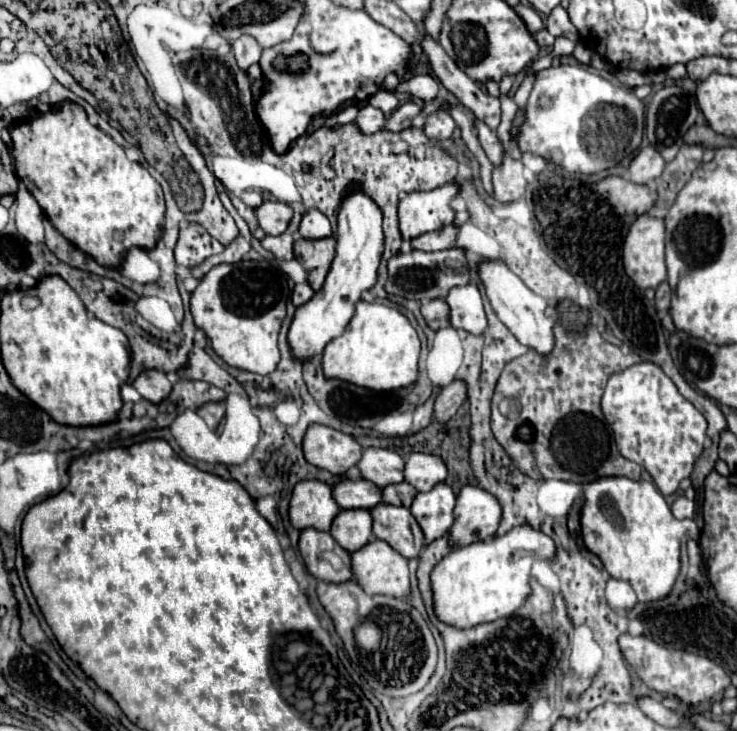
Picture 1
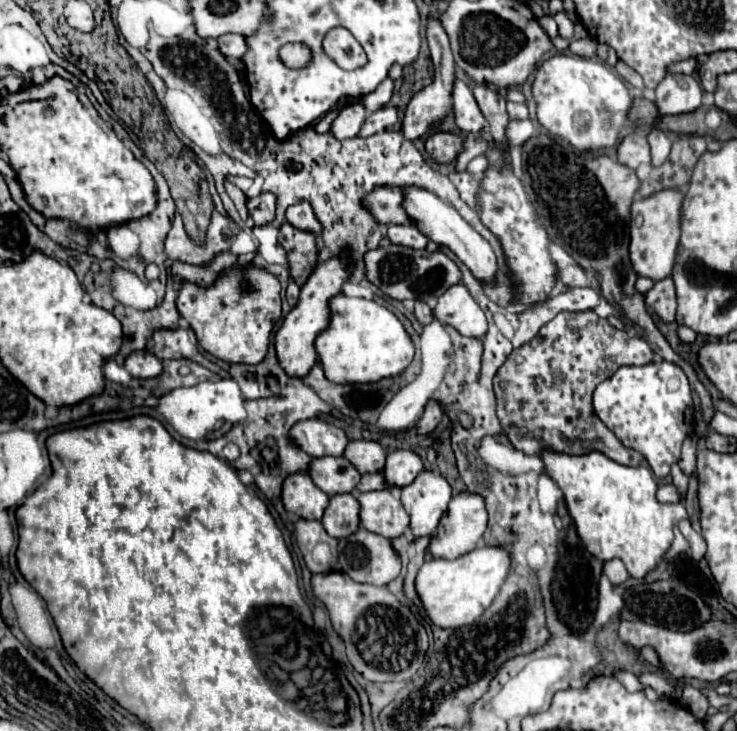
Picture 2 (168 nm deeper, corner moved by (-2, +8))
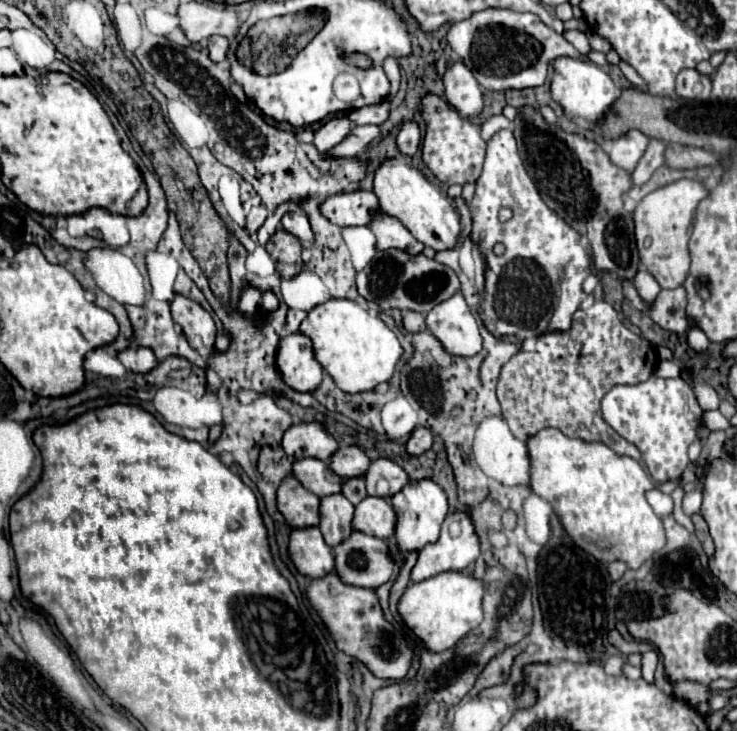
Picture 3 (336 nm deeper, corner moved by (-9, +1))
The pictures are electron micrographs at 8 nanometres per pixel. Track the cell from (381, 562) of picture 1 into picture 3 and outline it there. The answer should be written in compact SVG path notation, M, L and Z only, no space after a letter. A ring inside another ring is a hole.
M353 532L351 538L347 538L345 542L341 542L341 546L333 548L335 558L337 558L337 574L345 584L351 586L361 586L361 588L379 588L385 582L391 580L393 576L393 560L389 558L389 548L385 544L385 540L375 538L375 536L367 536L363 532Z

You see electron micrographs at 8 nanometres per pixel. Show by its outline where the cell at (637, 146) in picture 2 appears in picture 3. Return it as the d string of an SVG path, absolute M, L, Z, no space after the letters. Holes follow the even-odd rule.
M631 130L627 136L623 138L617 138L613 142L613 148L609 152L611 160L615 166L627 170L627 172L633 172L635 166L639 164L639 160L643 158L645 150L647 150L647 144L649 144L649 138L637 130Z

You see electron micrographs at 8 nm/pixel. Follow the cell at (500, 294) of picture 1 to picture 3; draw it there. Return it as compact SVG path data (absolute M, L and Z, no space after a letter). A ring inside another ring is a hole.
M389 160L375 172L375 194L381 202L381 210L389 216L401 220L401 224L425 246L431 246L433 250L451 250L459 244L461 226L459 216L455 208L449 204L441 192L427 182L427 178L413 166L409 166L409 160Z

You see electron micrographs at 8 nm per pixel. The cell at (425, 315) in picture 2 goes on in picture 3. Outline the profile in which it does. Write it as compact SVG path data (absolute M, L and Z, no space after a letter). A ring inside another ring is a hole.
M405 310L403 312L403 326L407 328L407 332L425 332L427 324L425 324L425 316L413 310Z

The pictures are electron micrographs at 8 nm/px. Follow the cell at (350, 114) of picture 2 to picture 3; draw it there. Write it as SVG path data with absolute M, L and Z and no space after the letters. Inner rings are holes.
M347 116L331 118L327 124L323 124L315 132L313 146L317 146L317 150L321 150L321 152L327 152L333 146L337 146L339 142L343 142L347 138L347 134L351 132L351 128L353 128L353 122Z

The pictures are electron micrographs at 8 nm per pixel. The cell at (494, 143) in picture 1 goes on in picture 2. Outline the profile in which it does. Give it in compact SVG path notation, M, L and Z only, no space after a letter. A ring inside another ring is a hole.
M456 77L452 87L452 111L456 125L464 133L480 133L486 129L486 119L482 111L478 109L478 103L468 87L468 83L460 77Z

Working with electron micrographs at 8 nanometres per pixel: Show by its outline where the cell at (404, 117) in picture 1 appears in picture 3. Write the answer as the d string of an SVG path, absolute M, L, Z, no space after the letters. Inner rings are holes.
M355 126L349 132L349 138L341 142L341 146L335 146L329 150L329 154L337 154L339 158L351 158L361 154L377 136L381 134L381 126Z

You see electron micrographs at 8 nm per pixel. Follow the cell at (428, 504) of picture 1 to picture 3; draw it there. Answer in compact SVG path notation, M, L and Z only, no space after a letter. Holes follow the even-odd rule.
M415 480L409 482L401 492L397 492L391 498L395 510L399 512L397 516L397 530L395 530L395 540L401 548L401 552L409 550L421 550L427 544L433 544L439 540L439 530L441 524L449 512L449 500L443 488L433 482L433 480Z

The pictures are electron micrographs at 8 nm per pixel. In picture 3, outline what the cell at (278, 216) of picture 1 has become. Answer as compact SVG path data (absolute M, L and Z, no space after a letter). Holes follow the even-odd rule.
M263 204L251 208L251 212L247 214L247 232L255 234L263 226L263 222L265 222L267 216L269 216L269 210Z

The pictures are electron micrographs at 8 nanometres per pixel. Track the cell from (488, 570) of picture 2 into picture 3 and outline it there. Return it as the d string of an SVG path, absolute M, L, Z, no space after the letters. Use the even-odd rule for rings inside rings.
M441 572L437 576L411 584L399 602L399 612L405 624L413 628L413 632L425 642L429 650L441 652L459 642L465 634L483 622L485 590L485 582L471 572Z

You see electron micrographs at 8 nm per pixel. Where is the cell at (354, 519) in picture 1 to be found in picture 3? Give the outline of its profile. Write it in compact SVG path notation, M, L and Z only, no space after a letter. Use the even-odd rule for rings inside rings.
M331 494L321 500L321 522L319 528L329 546L345 542L353 532L355 506L343 494Z

